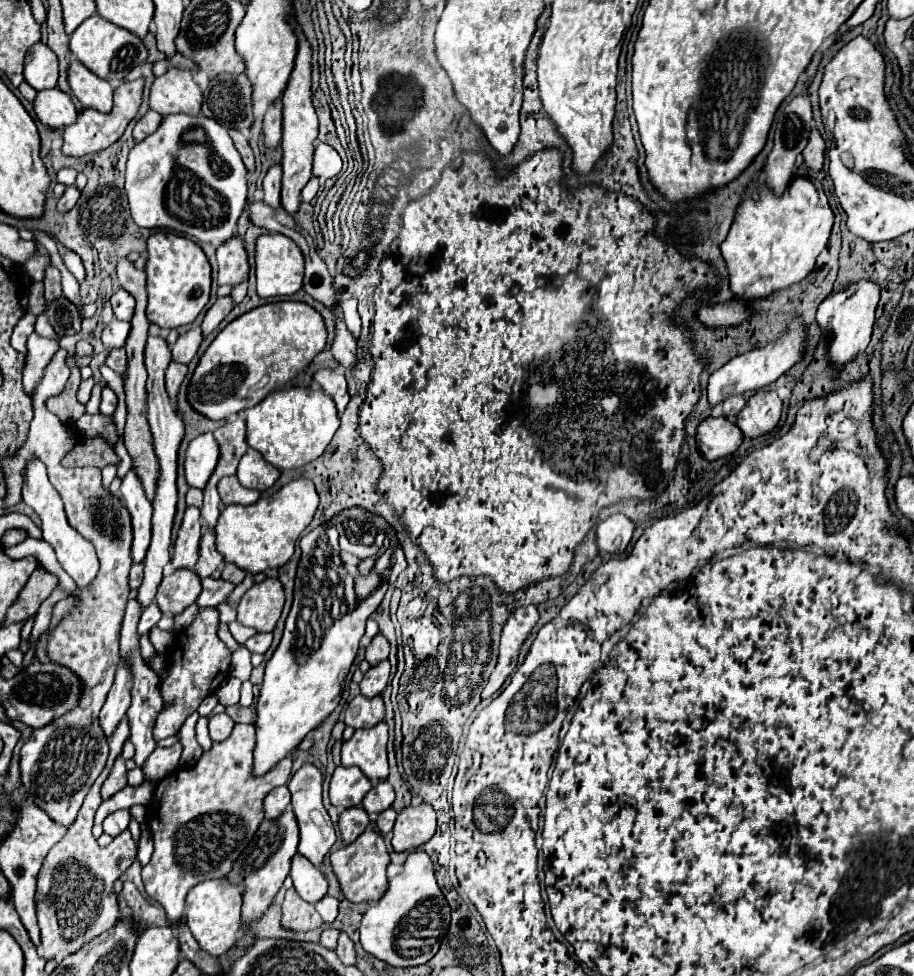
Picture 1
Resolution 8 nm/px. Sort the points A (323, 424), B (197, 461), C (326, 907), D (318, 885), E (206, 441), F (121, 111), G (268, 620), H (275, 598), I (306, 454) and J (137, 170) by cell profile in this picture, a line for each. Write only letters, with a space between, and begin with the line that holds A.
A I
B E
C
D
F
G H
J

